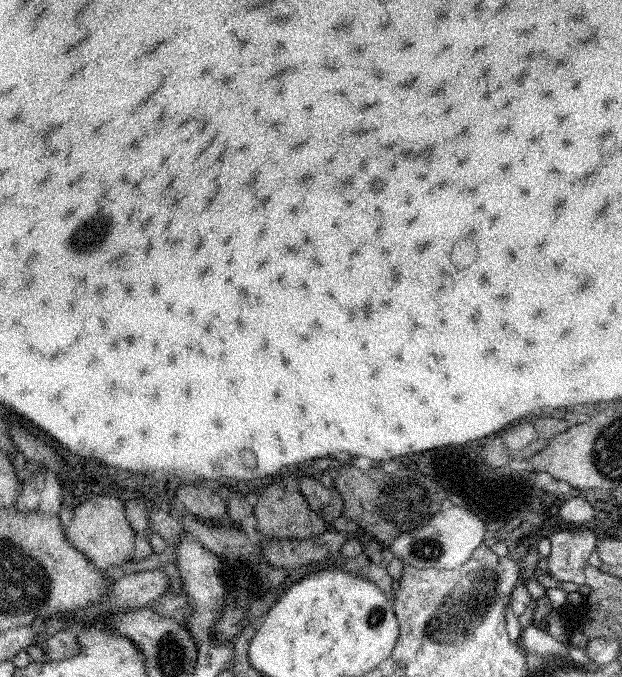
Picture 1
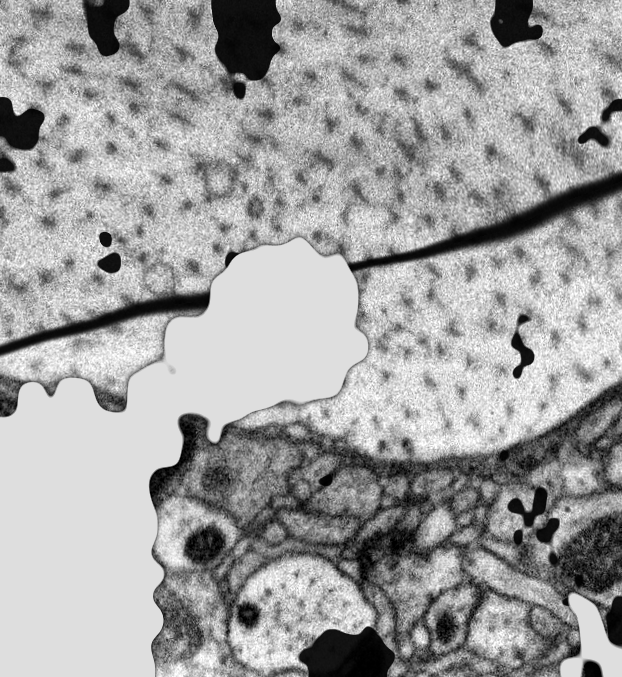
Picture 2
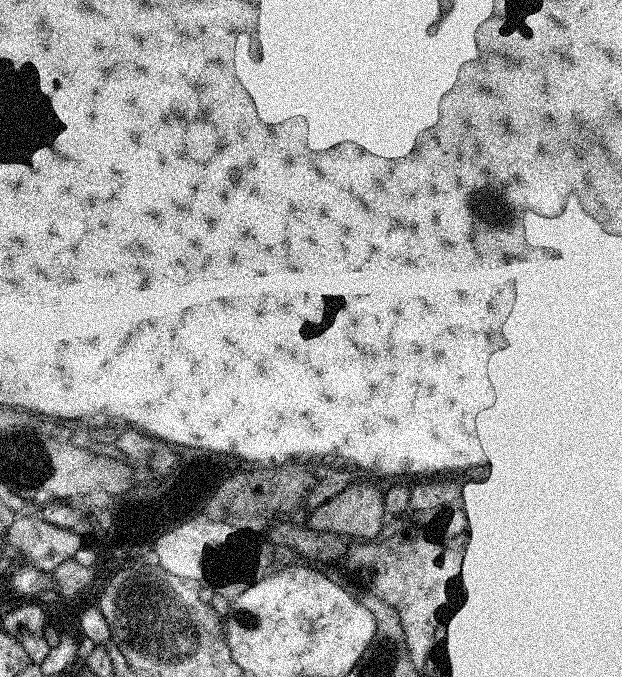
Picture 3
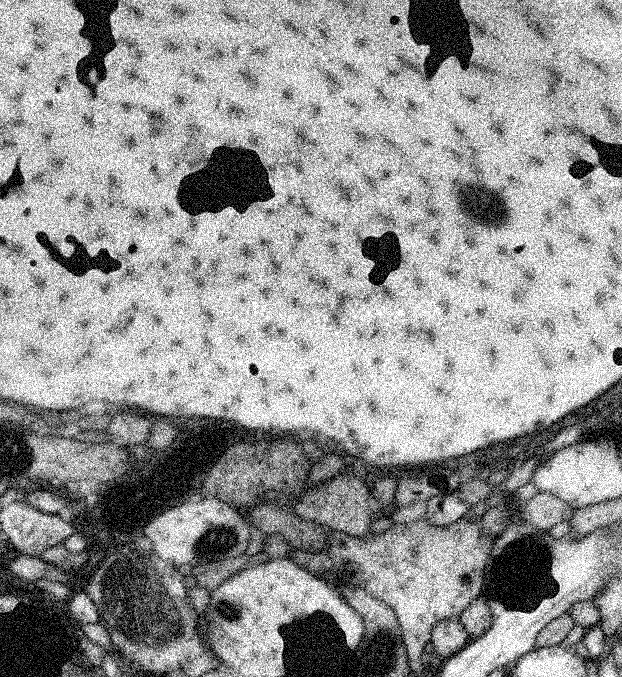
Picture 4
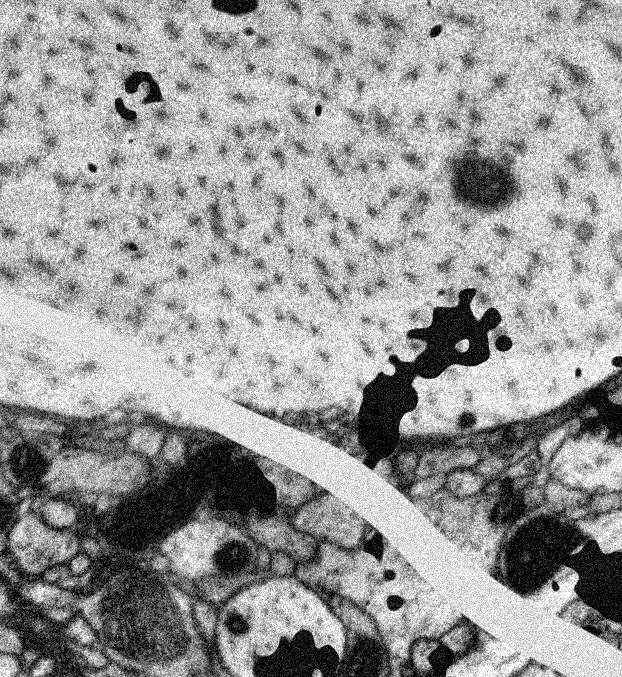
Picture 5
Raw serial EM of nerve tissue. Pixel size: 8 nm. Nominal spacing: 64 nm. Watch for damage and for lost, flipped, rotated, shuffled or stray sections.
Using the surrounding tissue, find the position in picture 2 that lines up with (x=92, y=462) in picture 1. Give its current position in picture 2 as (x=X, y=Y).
(x=524, y=451)

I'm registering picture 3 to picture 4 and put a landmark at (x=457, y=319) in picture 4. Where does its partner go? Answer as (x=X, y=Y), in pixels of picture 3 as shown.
(x=459, y=331)

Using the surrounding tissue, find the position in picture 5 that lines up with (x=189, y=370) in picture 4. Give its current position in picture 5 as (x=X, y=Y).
(x=207, y=356)

